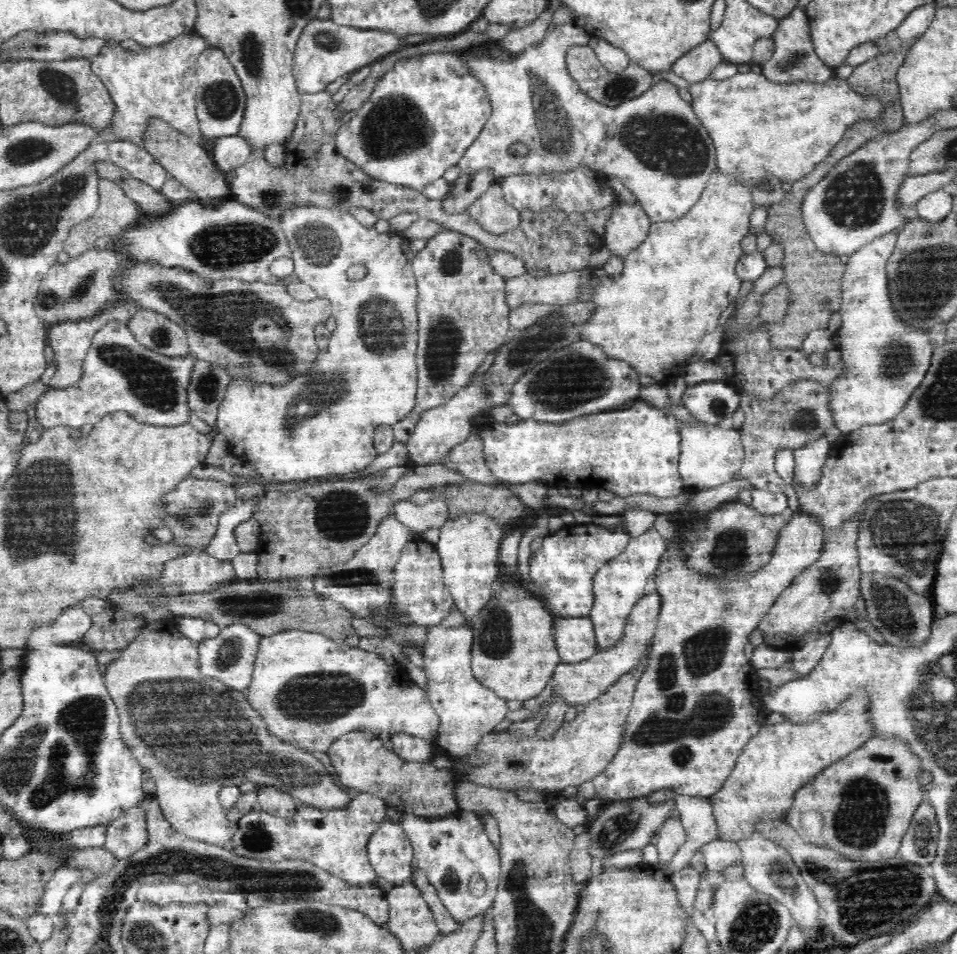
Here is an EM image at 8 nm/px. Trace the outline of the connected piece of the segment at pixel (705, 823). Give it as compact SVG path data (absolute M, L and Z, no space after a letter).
M676 794L674 799L675 808L680 812L679 819L687 832L687 838L672 861L668 864L659 862L657 865L657 868L664 869L668 876L688 867L698 850L718 839L718 827L709 798Z

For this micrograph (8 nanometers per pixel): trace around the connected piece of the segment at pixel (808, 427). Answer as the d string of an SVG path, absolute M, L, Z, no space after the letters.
M808 378L801 379L781 388L770 400L760 399L750 393L741 393L740 407L744 411L744 420L739 433L745 456L738 478L752 482L754 488L760 490L783 492L787 495L789 507L797 512L799 498L793 486L786 485L786 482L776 473L774 454L783 448L796 450L807 442L824 437L827 430L838 429L829 407L828 385Z

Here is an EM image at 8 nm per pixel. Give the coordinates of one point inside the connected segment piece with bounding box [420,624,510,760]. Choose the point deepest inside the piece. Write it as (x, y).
(468, 710)

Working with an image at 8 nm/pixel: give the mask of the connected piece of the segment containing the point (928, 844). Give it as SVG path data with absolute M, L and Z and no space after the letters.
M924 798L916 808L898 853L908 863L928 866L937 856L938 836L939 824L934 807Z

